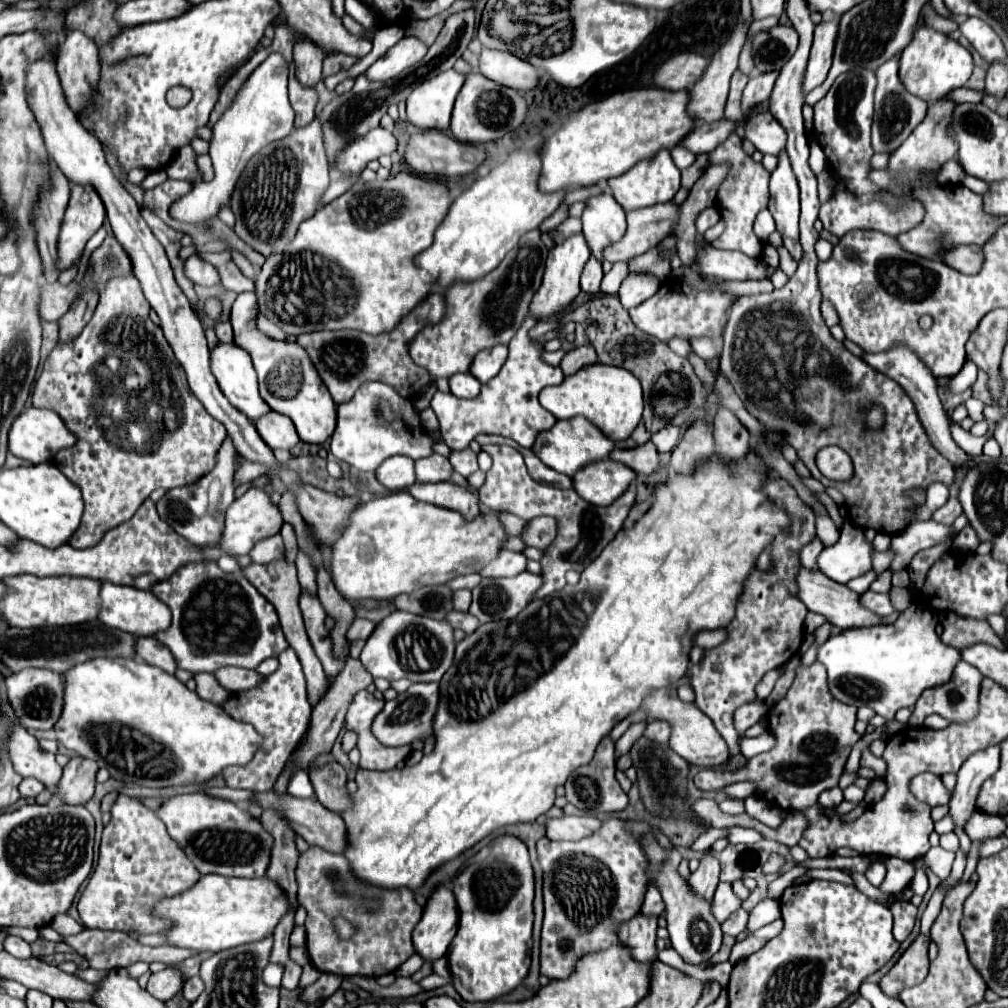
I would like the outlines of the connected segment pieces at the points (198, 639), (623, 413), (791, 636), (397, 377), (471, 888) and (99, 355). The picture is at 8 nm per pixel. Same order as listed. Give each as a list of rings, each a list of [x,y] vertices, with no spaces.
[[[215,561],[185,565],[151,589],[171,607],[173,623],[155,637],[171,649],[181,669],[191,673],[217,671],[221,667],[257,669],[269,657],[289,647],[281,631],[275,607],[243,577],[241,571],[225,573]]]
[[[601,363],[587,365],[575,375],[565,377],[561,385],[543,389],[539,393],[539,403],[557,419],[571,419],[575,415],[583,415],[611,441],[627,439],[637,427],[643,413],[643,393],[639,379],[635,379],[635,375],[631,375],[623,367],[611,367]]]
[[[771,479],[769,483],[765,483],[765,493],[769,499],[777,501],[793,519],[793,525],[789,529],[785,529],[783,533],[777,535],[775,543],[771,545],[771,557],[775,561],[775,567],[773,571],[759,571],[755,569],[749,579],[745,581],[745,591],[737,603],[737,615],[735,619],[729,623],[727,627],[727,641],[715,649],[707,649],[705,651],[705,659],[697,665],[691,665],[689,667],[689,677],[691,677],[691,687],[697,695],[695,699],[695,705],[713,721],[713,725],[717,727],[717,731],[721,733],[721,737],[727,741],[729,749],[731,749],[731,755],[737,755],[739,753],[739,745],[737,745],[737,739],[739,739],[739,733],[735,731],[733,727],[733,713],[737,707],[741,707],[743,703],[749,703],[749,701],[755,701],[757,695],[755,695],[755,685],[761,681],[761,677],[771,671],[771,669],[777,669],[781,665],[785,665],[785,659],[791,659],[799,647],[801,647],[801,627],[803,627],[803,619],[807,615],[807,607],[803,607],[803,603],[799,603],[799,597],[797,597],[797,587],[795,587],[795,575],[799,573],[799,551],[801,547],[805,547],[807,543],[811,543],[811,539],[815,539],[815,513],[797,497],[795,489],[783,481],[783,479]]]
[[[435,291],[431,293],[415,311],[411,311],[397,329],[385,335],[367,335],[361,331],[353,329],[343,329],[343,331],[315,331],[315,333],[305,333],[299,335],[297,343],[309,353],[315,369],[319,371],[319,377],[327,385],[333,401],[347,403],[355,391],[359,389],[361,383],[365,381],[383,381],[391,385],[399,395],[403,395],[409,401],[415,401],[423,387],[431,383],[431,377],[423,367],[415,365],[411,355],[409,355],[409,343],[415,339],[415,333],[419,333],[423,327],[431,323],[439,323],[445,315],[445,293]]]
[[[515,835],[495,837],[477,855],[473,855],[465,869],[459,871],[453,879],[453,893],[459,905],[459,929],[455,939],[451,941],[447,959],[453,985],[465,1001],[493,1001],[523,983],[529,971],[527,949],[533,929],[533,891],[535,877],[529,861],[529,851],[527,845]]]
[[[127,275],[127,277],[113,277],[101,299],[99,299],[99,305],[91,317],[91,321],[85,325],[85,329],[81,331],[81,335],[77,339],[73,339],[71,343],[59,343],[51,355],[47,357],[45,361],[45,367],[43,367],[43,373],[41,377],[37,379],[35,383],[35,389],[33,389],[33,407],[41,407],[41,409],[51,409],[55,413],[61,415],[61,419],[65,421],[65,425],[69,427],[69,431],[73,431],[77,435],[77,443],[65,451],[59,451],[55,457],[53,457],[53,465],[69,479],[73,481],[75,485],[81,487],[83,491],[83,501],[85,501],[85,513],[83,513],[83,519],[81,519],[81,525],[79,529],[75,531],[75,535],[71,537],[71,547],[75,549],[87,549],[87,547],[95,547],[99,543],[99,539],[103,539],[103,535],[121,525],[123,521],[131,519],[131,515],[135,515],[137,507],[151,495],[151,491],[155,491],[157,487],[163,487],[163,489],[175,489],[175,487],[185,487],[187,483],[195,483],[199,481],[205,473],[209,473],[215,465],[215,455],[225,439],[225,429],[223,429],[223,423],[215,421],[207,409],[203,407],[203,403],[199,403],[199,399],[195,399],[195,395],[191,395],[191,389],[187,387],[187,379],[183,375],[183,369],[179,367],[179,361],[175,359],[173,355],[173,349],[169,347],[167,339],[163,337],[163,331],[161,327],[153,325],[149,321],[149,303],[139,287],[139,281],[135,279],[135,275]]]

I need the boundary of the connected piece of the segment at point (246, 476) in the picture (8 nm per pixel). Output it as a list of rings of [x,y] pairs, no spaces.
[[[243,461],[243,465],[239,465],[235,471],[235,481],[237,481],[237,485],[243,485],[243,483],[249,483],[249,481],[265,475],[265,473],[267,473],[267,467],[259,467],[257,463]]]

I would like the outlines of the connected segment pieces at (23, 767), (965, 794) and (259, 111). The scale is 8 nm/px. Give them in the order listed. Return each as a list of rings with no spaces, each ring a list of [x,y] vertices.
[[[17,727],[7,739],[11,761],[17,773],[23,777],[39,779],[47,789],[55,791],[61,779],[61,767],[55,761],[55,753],[43,751],[33,735],[29,735],[23,727]]]
[[[987,747],[971,755],[959,769],[957,787],[949,803],[949,813],[955,829],[965,829],[971,815],[977,811],[975,799],[981,783],[999,769],[999,747]]]
[[[271,53],[245,81],[243,89],[239,91],[233,105],[227,109],[227,113],[217,121],[213,127],[213,139],[209,147],[209,155],[213,159],[213,171],[215,177],[211,181],[195,183],[193,191],[185,197],[181,197],[173,207],[171,215],[179,221],[205,221],[209,217],[215,217],[221,205],[229,205],[231,193],[235,189],[235,183],[239,179],[239,173],[247,165],[247,161],[263,149],[267,143],[287,137],[293,131],[293,119],[295,111],[289,103],[287,95],[287,63],[279,53]]]

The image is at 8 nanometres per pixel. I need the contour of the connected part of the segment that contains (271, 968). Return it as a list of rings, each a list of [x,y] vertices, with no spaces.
[[[269,963],[263,971],[263,983],[271,985],[271,987],[279,987],[281,985],[281,977],[283,977],[283,965],[273,965]]]

